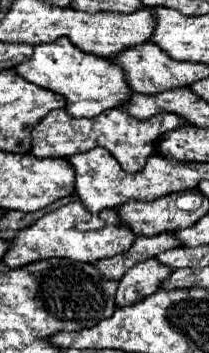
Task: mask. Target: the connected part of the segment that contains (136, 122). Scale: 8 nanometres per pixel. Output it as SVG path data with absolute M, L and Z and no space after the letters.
M111 108L101 112L95 118L73 118L65 110L53 110L49 112L35 128L33 128L33 148L31 154L37 158L69 158L71 154L87 152L91 148L107 148L121 164L125 172L139 172L147 164L147 158L157 150L155 144L171 132L181 126L189 124L185 118L179 118L177 114L157 114L147 120L133 118L121 108Z

